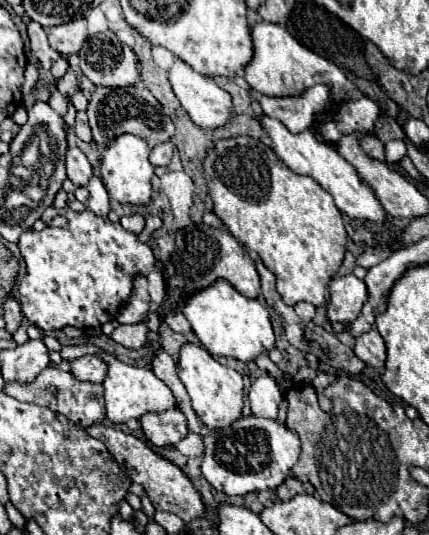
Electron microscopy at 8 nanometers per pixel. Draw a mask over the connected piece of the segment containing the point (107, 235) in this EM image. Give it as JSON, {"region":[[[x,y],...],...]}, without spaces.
{"region":[[[49,207],[43,211],[41,219],[49,223],[57,215],[67,219],[67,225],[63,229],[47,227],[43,231],[25,231],[19,239],[19,249],[27,263],[27,273],[19,283],[21,309],[25,317],[43,331],[63,329],[65,325],[73,325],[79,329],[101,327],[103,323],[115,319],[119,307],[129,299],[129,293],[133,289],[133,277],[137,273],[153,271],[155,255],[147,243],[137,241],[137,235],[125,231],[119,223],[113,225],[107,217],[97,217],[91,211],[75,213],[69,207],[65,209]]]}

